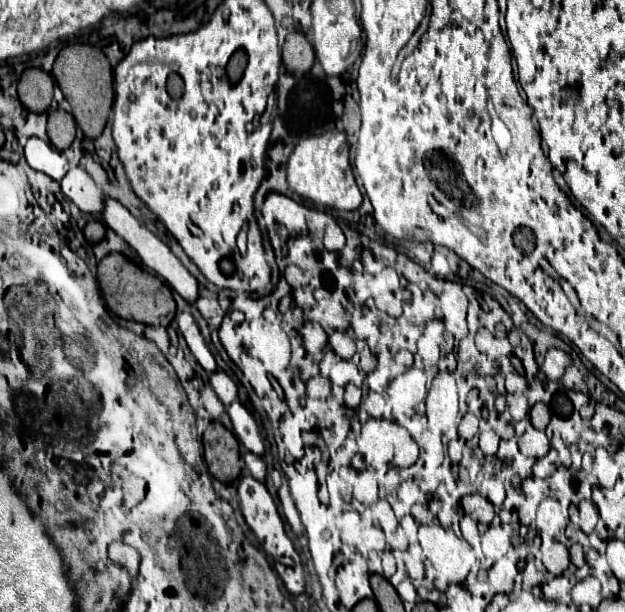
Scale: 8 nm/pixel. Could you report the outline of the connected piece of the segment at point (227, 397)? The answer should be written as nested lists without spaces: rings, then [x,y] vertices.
[[[215,371],[209,375],[209,385],[215,391],[215,395],[219,397],[219,401],[223,405],[229,405],[229,401],[233,401],[237,397],[237,385],[231,377],[227,377],[223,371]]]

